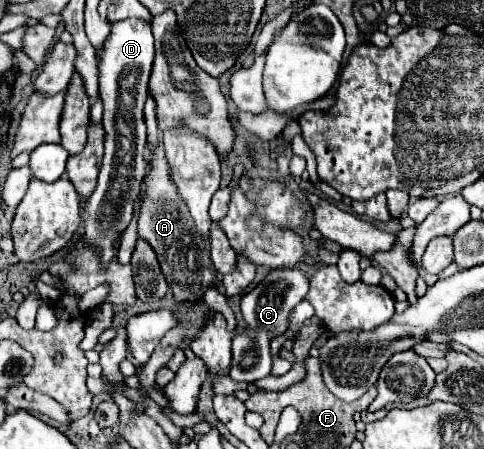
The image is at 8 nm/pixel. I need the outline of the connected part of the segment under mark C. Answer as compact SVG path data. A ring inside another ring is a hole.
M279 268L279 270L271 270L251 292L241 296L241 314L247 322L247 328L243 334L235 336L233 344L231 344L233 362L231 362L229 376L233 380L253 382L253 380L269 376L269 372L271 372L269 344L273 338L281 336L289 328L289 314L305 298L307 292L309 292L309 278L299 268ZM251 346L257 348L257 356L255 356L255 362L251 364L251 368L245 370L245 368L241 368L241 360L243 360L245 350Z

